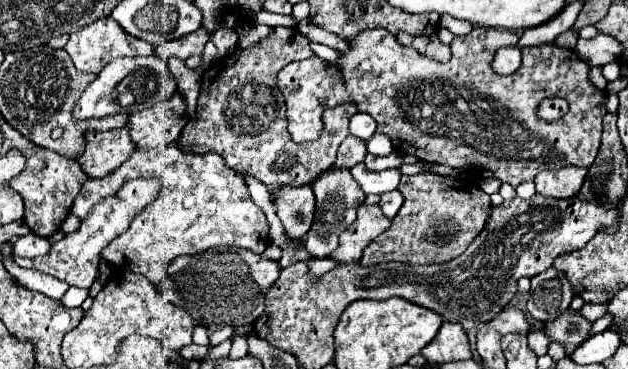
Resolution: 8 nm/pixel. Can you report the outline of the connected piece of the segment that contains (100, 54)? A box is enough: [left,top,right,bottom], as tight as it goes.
[64,17,154,73]

